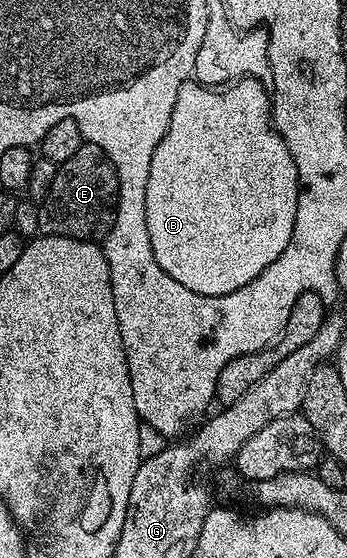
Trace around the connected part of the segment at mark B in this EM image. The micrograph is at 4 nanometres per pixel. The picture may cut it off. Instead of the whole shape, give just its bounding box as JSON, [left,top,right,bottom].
[144,78,298,296]

